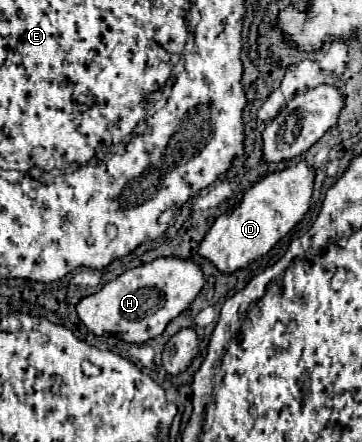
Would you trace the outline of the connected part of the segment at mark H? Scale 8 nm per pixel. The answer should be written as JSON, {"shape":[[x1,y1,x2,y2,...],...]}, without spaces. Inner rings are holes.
{"shape":[[155,258,153,262,125,270,121,276,107,282,99,292,81,298,75,310,79,320,95,336,127,334,119,338,131,344,141,344,157,338,173,318,187,310,203,284,203,272,195,262,181,258]]}

